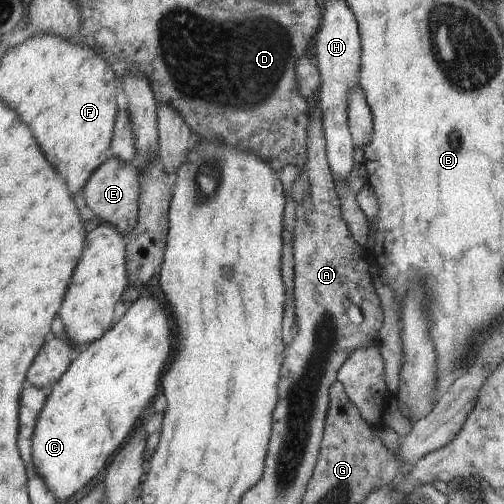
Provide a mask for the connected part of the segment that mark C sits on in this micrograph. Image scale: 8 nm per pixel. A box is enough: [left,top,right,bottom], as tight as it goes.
[30,297,172,500]

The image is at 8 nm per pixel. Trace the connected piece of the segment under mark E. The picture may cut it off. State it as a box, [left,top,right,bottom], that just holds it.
[83,158,140,236]

